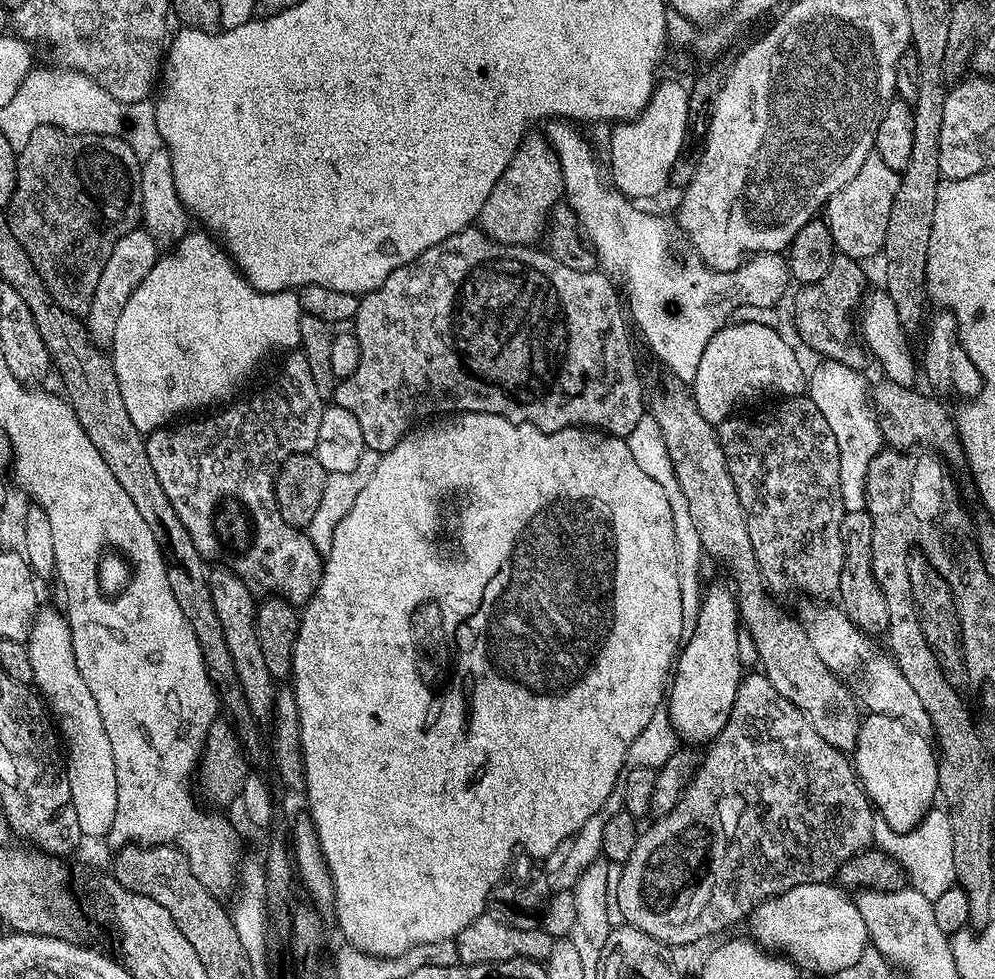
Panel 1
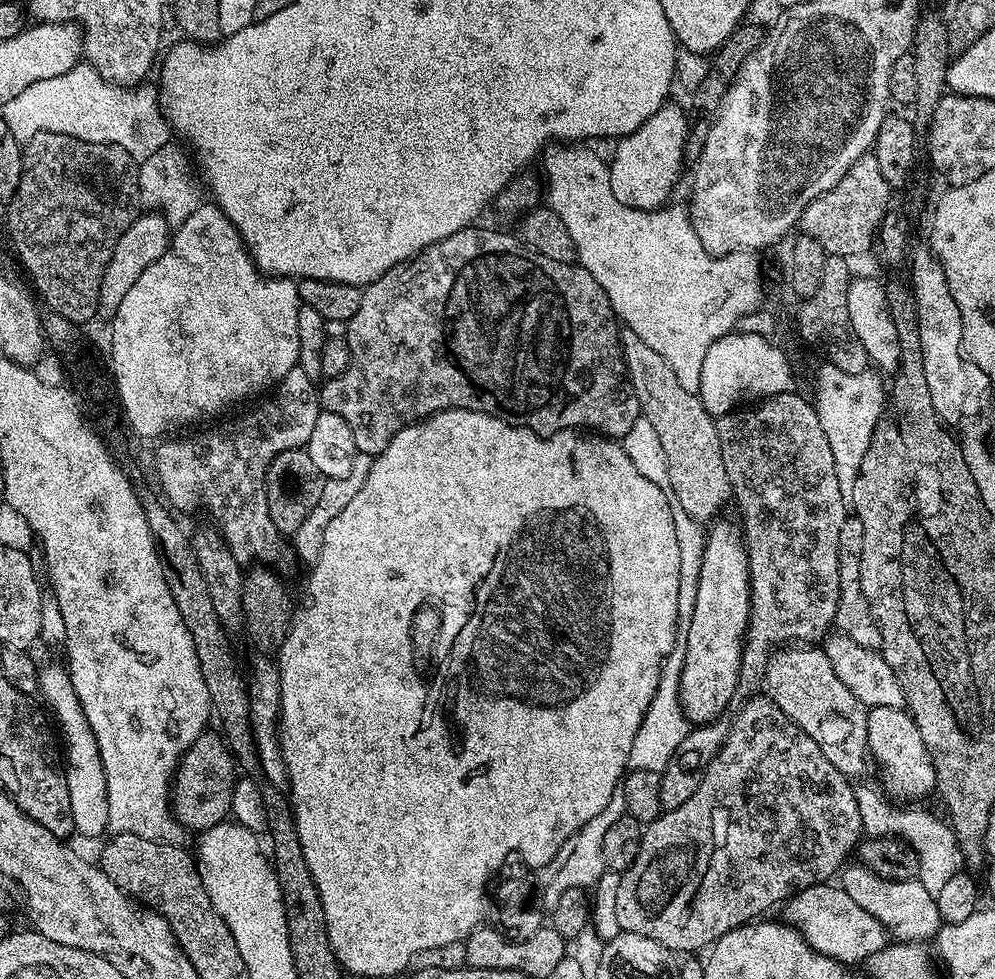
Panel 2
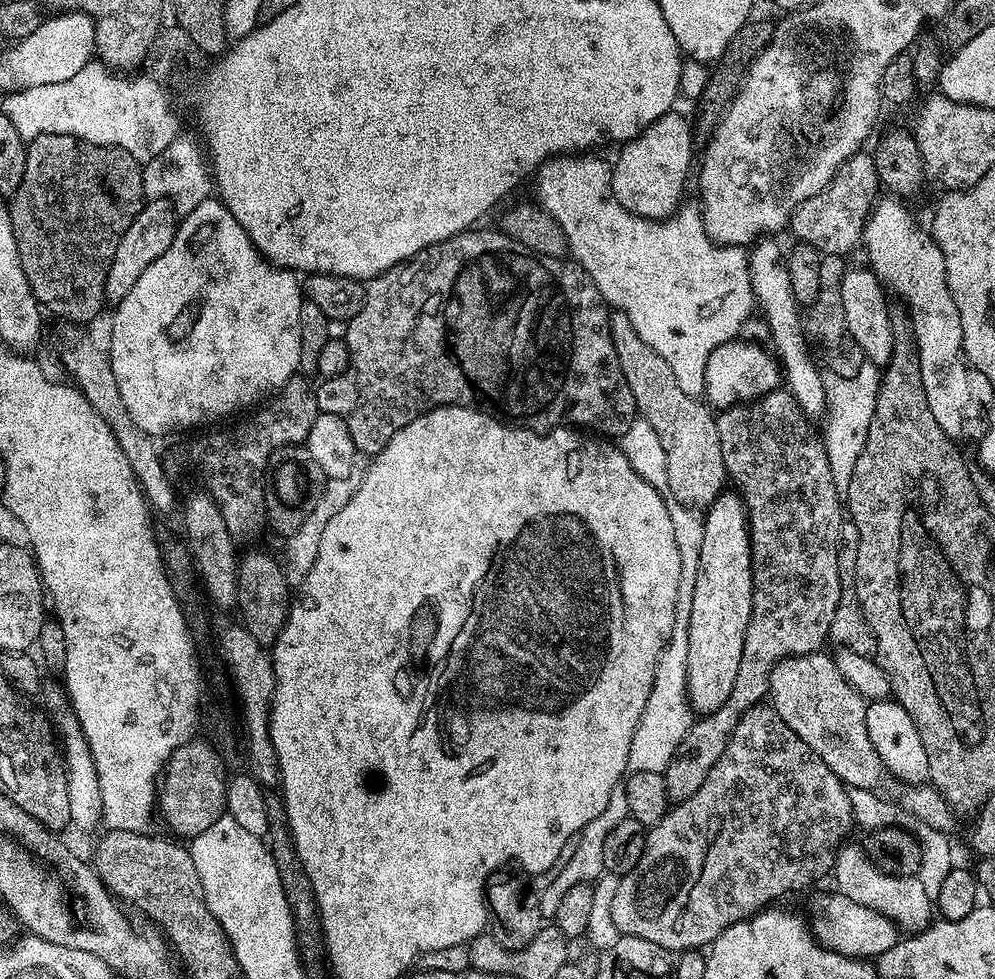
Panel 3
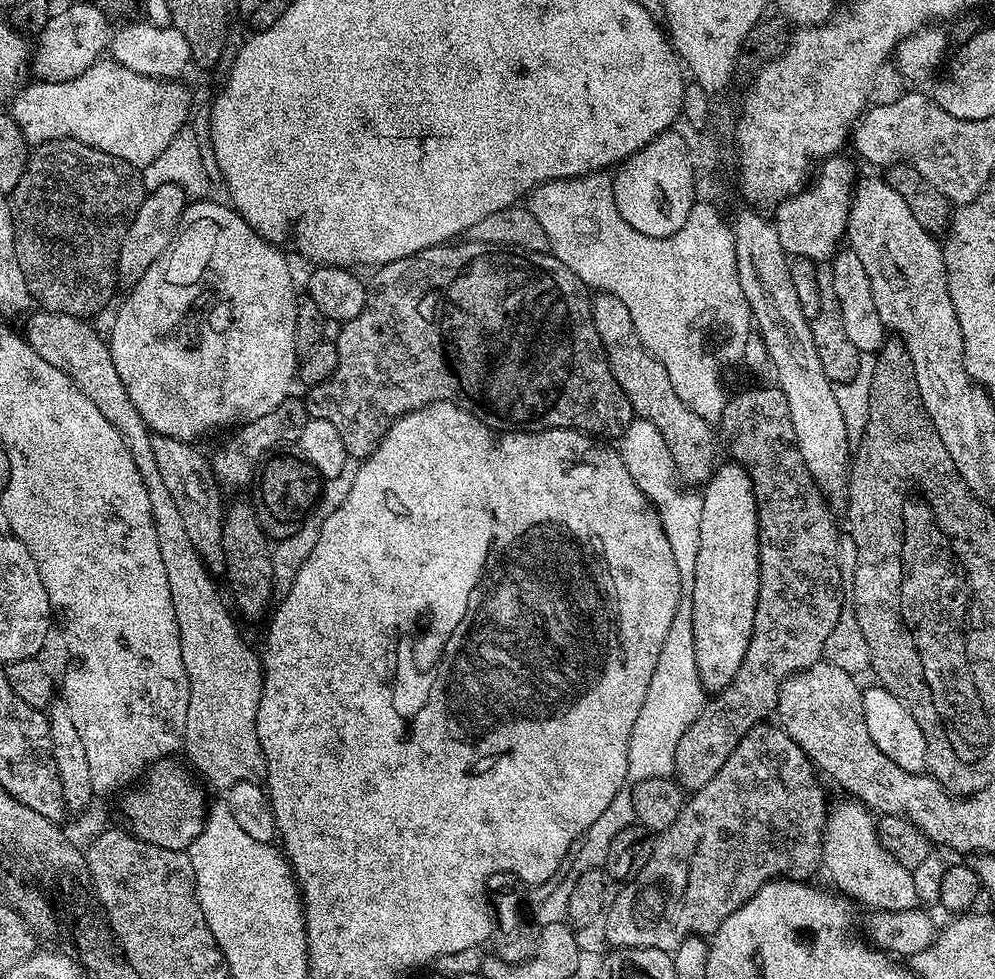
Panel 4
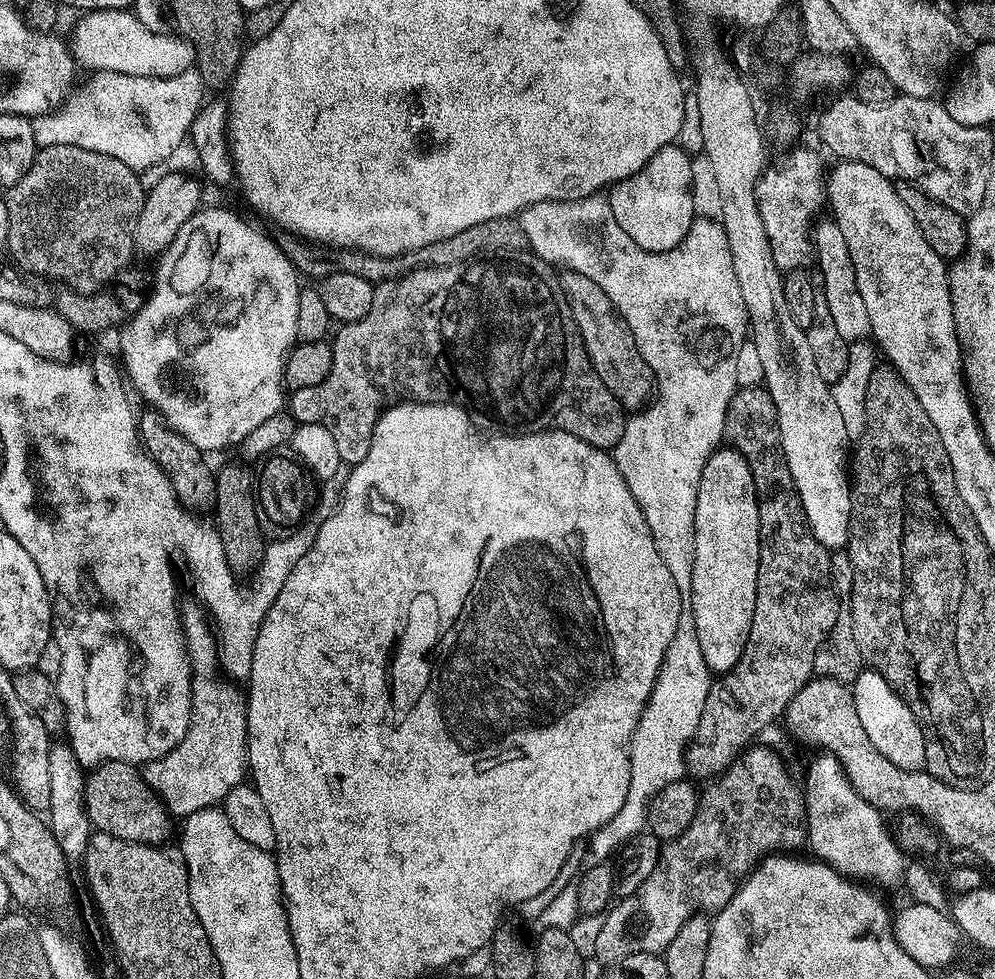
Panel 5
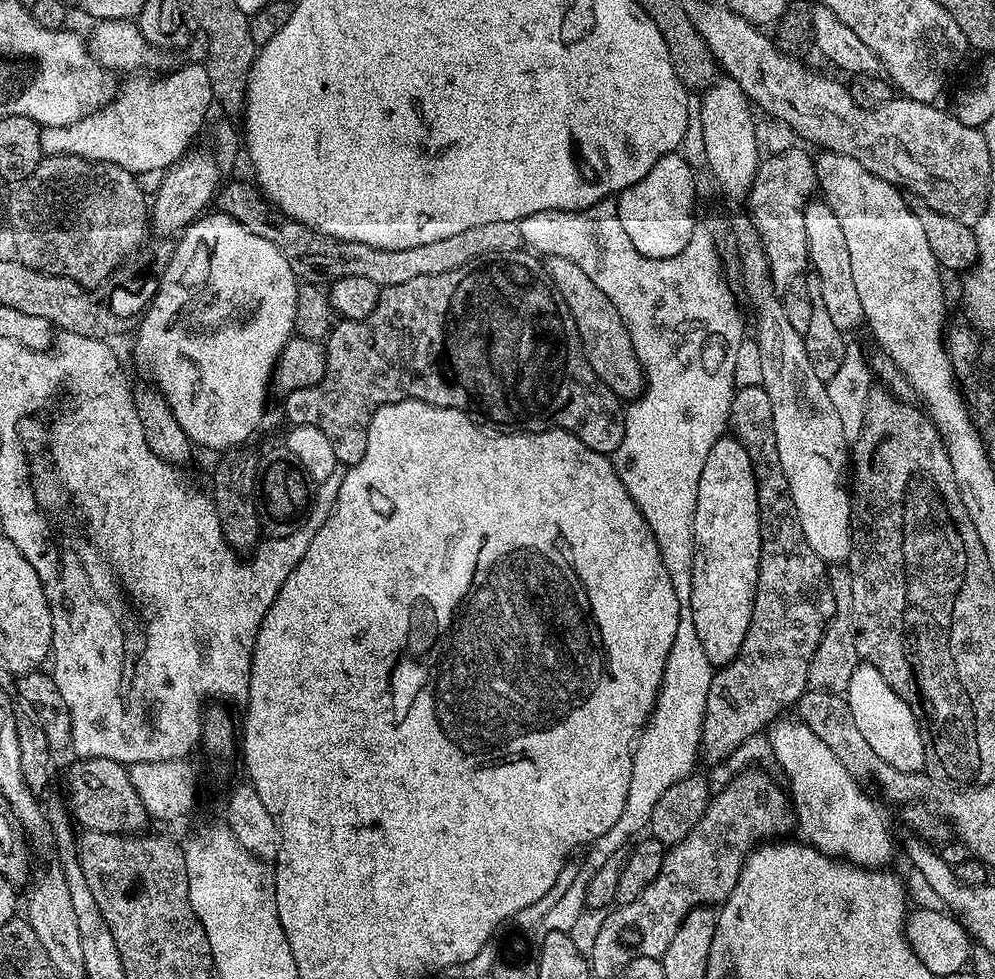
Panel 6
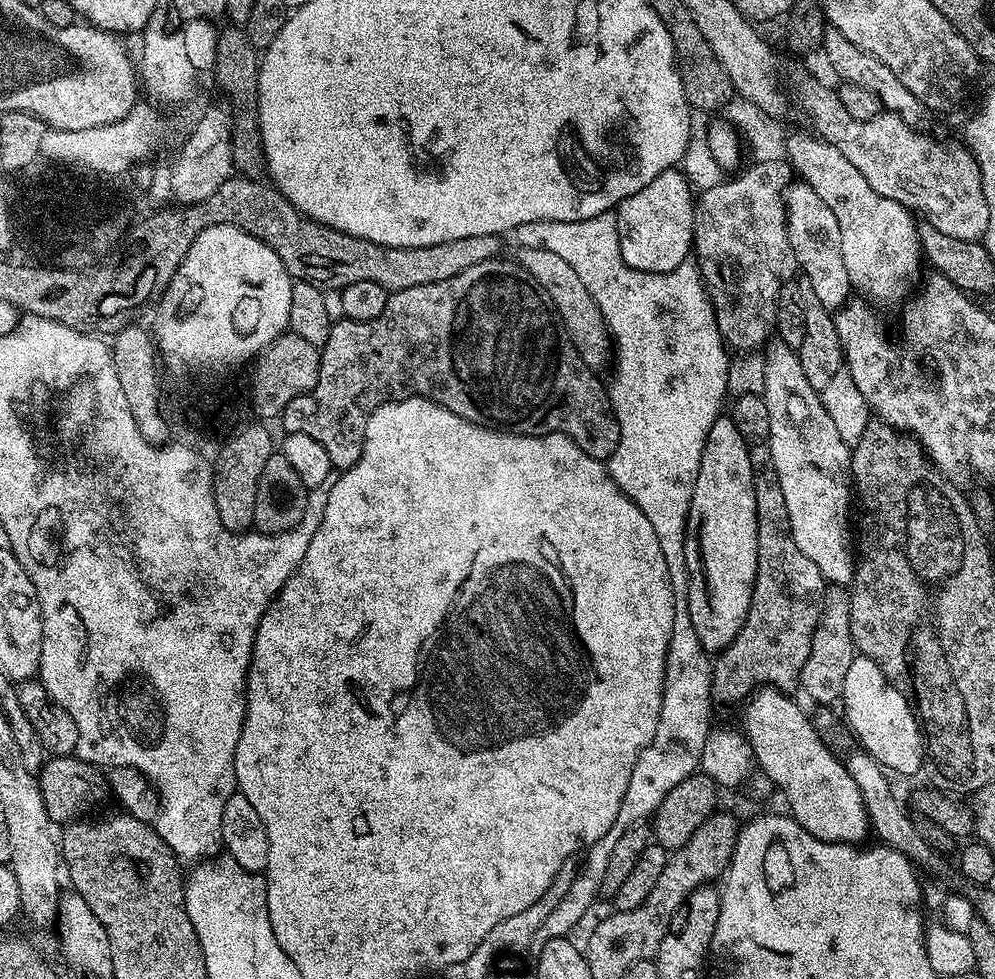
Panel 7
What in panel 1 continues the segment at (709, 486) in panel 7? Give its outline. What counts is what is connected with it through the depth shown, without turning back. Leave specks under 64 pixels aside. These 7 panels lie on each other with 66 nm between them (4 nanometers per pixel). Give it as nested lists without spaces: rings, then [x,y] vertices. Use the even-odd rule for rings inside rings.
[[[712,584],[709,588],[707,585],[694,634],[683,641],[666,692],[666,711],[677,737],[703,746],[713,741],[726,726],[742,679],[738,658],[738,638],[742,631],[740,609],[736,606],[735,591],[724,584]]]

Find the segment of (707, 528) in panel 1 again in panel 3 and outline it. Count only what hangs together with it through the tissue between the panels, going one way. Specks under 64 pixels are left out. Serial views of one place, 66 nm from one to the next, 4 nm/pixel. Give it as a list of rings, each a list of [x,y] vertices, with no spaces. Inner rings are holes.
[[[616,310],[609,315],[608,329],[614,342],[614,354],[618,354],[618,366],[622,366],[622,374],[626,378],[626,386],[630,386],[630,394],[634,394],[636,411],[639,419],[650,422],[662,442],[662,451],[666,454],[666,474],[670,478],[670,490],[683,504],[690,504],[697,510],[707,509],[713,504],[726,486],[726,473],[722,462],[722,442],[718,442],[718,426],[713,409],[703,399],[686,394],[682,386],[674,378],[670,365],[664,361],[642,338],[638,338],[638,330],[630,323],[626,314]],[[823,651],[811,652],[809,656],[788,656],[785,660],[776,663],[770,674],[768,687],[770,705],[782,721],[825,762],[826,766],[829,766],[835,776],[848,788],[877,791],[883,784],[884,778],[887,778],[888,771],[878,757],[878,752],[870,741],[869,731],[866,730],[867,701],[854,690],[854,686],[850,686],[850,682],[846,682],[835,659],[831,655],[829,657],[824,655]]]

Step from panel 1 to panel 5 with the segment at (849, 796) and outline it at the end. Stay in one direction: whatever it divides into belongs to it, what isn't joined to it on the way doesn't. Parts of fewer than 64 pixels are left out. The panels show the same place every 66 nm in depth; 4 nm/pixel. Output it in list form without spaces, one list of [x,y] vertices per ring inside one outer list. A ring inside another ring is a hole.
[[[758,745],[746,748],[725,772],[705,787],[709,787],[705,792],[703,789],[700,805],[690,823],[684,827],[684,833],[677,840],[669,840],[661,847],[654,874],[650,874],[650,878],[646,878],[646,882],[642,882],[634,894],[623,897],[607,909],[606,915],[599,921],[601,924],[596,928],[596,960],[615,962],[639,952],[663,953],[668,944],[674,942],[674,934],[682,930],[690,917],[722,911],[730,898],[734,898],[740,885],[756,871],[761,860],[777,854],[792,854],[797,851],[795,848],[805,847],[808,839],[808,809],[804,804],[801,785],[792,781],[787,766],[772,749]]]

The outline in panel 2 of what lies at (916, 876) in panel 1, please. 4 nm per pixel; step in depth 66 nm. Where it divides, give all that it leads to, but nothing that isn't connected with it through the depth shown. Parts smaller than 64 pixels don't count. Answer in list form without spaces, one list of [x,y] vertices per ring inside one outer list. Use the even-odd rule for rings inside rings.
[[[859,784],[853,787],[852,793],[862,814],[864,832],[868,836],[895,836],[906,842],[917,854],[918,878],[930,895],[936,897],[958,870],[956,836],[952,832],[951,825],[924,810],[900,810],[898,808],[900,806],[893,803],[879,787],[867,788],[866,785]]]

